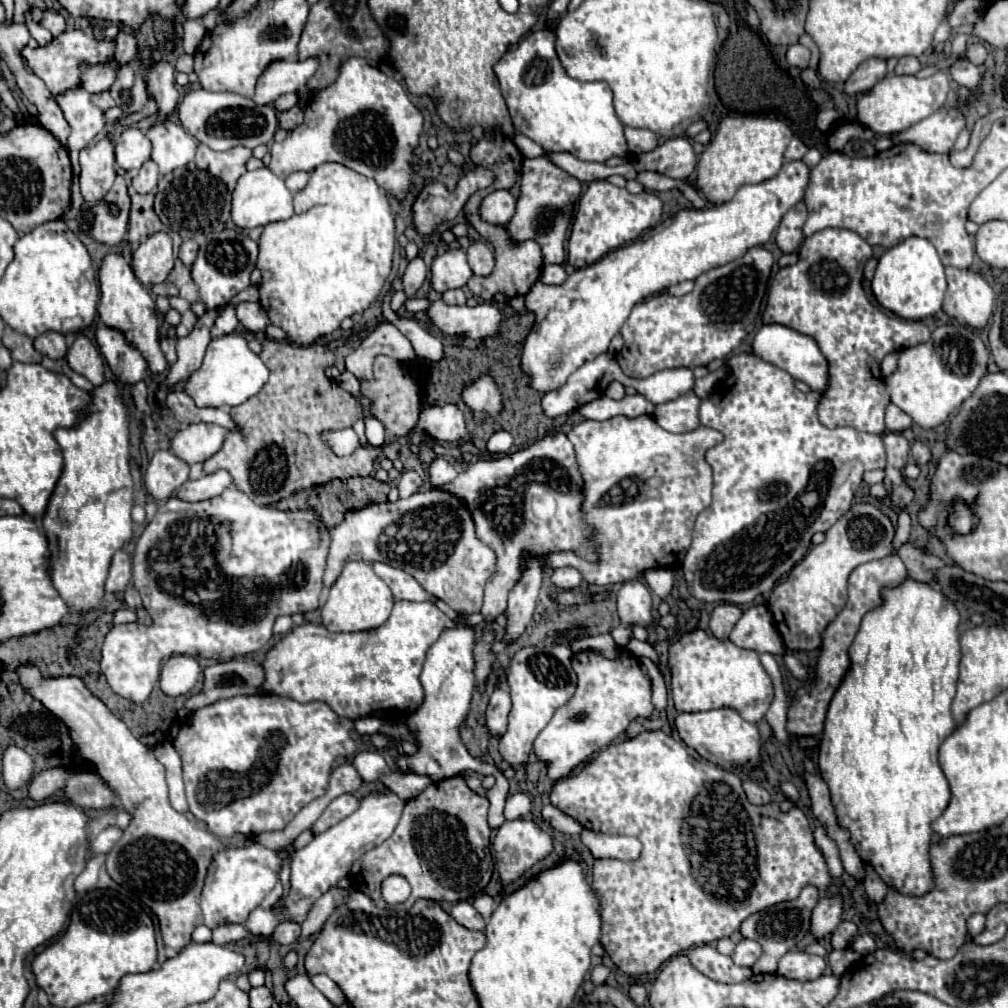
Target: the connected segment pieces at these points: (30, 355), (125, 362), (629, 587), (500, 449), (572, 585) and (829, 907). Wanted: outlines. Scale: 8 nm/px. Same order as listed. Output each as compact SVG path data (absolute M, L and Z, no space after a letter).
M5 327L3 333L3 345L9 349L13 361L21 361L21 363L41 363L43 355L39 355L33 347L33 339L27 335L21 335L17 331L13 331L11 327Z
M99 327L95 331L95 339L99 345L101 355L105 357L107 365L111 367L113 375L123 383L137 383L145 377L147 361L141 351L131 345L119 329L113 327Z
M627 581L621 585L621 589L617 591L617 611L619 611L619 619L621 625L617 629L611 631L613 639L617 641L617 645L625 645L631 637L629 625L641 625L647 627L651 625L651 593L645 587L645 583L641 581Z
M499 431L487 441L487 449L491 453L509 453L511 447L513 447L513 437L507 431Z
M561 567L561 569L553 571L551 581L559 589L577 589L583 583L583 575L577 569L573 569L573 567Z
M837 897L831 899L821 899L811 915L811 927L809 933L815 935L817 939L823 939L825 935L833 933L835 927L841 921L841 909L843 909L843 901Z

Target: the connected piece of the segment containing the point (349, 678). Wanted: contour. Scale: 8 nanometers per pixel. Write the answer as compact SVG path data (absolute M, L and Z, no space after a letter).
M395 601L391 617L377 629L359 633L331 633L323 625L303 623L277 641L261 661L265 681L259 687L261 693L289 697L299 703L323 701L341 717L377 717L377 719L401 719L411 715L421 705L419 673L423 669L425 653L439 639L443 629L449 627L449 617L435 607L435 603L411 603Z

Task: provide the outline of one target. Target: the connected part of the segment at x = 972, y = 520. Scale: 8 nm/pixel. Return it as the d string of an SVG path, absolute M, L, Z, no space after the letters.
M955 505L955 507L951 509L949 523L951 523L951 527L953 527L957 533L969 533L969 531L975 527L977 517L971 513L969 507L965 507L965 505Z

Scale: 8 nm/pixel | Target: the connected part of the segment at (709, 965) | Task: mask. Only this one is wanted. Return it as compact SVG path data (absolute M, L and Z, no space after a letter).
M701 945L695 947L687 953L689 961L709 979L721 981L721 983L741 983L747 981L753 971L751 967L739 967L735 965L727 955L721 955L715 947L711 945Z

